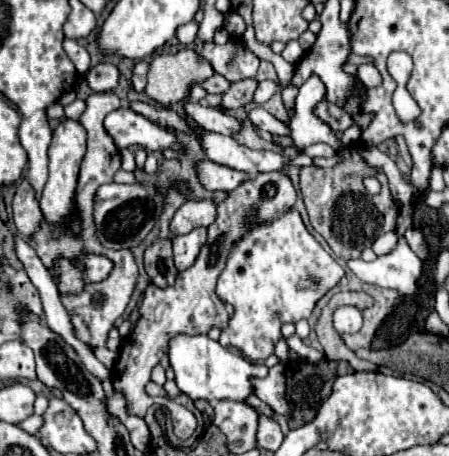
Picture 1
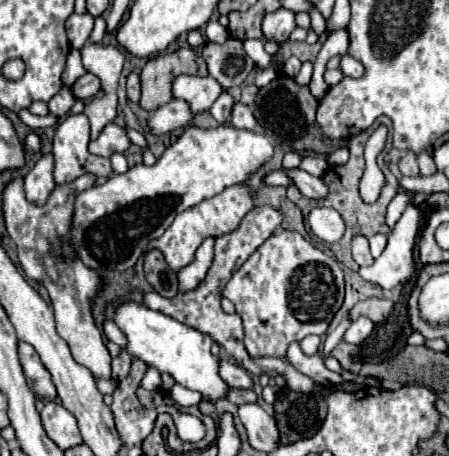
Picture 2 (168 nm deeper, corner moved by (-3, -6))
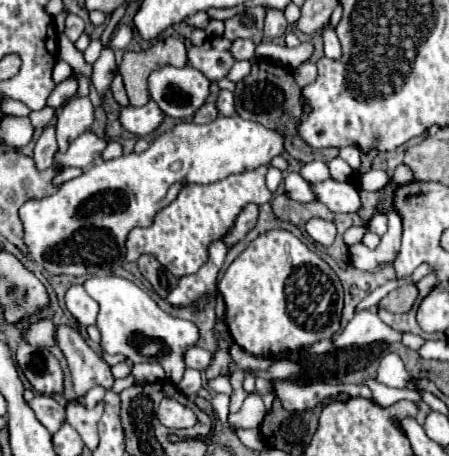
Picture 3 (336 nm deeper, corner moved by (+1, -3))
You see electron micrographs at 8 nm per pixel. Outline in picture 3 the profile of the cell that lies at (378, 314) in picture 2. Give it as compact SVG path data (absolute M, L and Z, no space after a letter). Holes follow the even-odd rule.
M402 285L394 291L390 291L382 301L380 301L380 307L392 311L392 313L406 313L412 309L414 301L418 297L418 289L416 285Z

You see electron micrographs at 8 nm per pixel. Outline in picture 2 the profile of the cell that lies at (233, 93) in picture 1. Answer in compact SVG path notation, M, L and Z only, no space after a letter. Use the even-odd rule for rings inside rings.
M222 92L220 98L212 104L210 114L212 114L220 124L224 124L224 122L228 122L228 118L230 118L230 114L232 114L232 104L234 104L234 98L232 98L228 92Z

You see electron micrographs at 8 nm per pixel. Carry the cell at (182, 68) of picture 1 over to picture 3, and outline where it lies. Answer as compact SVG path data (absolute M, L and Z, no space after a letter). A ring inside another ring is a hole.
M176 37L158 39L150 49L146 51L126 51L122 57L122 63L118 67L118 73L124 79L126 95L130 99L132 107L142 107L150 101L146 77L162 67L162 65L180 65L184 67L188 63L184 41Z

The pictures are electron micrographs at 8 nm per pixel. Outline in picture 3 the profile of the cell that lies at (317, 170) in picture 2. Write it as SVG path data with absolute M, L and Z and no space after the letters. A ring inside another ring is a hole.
M274 157L268 165L262 165L252 171L244 171L240 175L230 175L224 181L216 181L210 185L184 185L178 197L156 213L154 223L150 227L130 229L126 241L126 261L136 261L140 255L154 255L172 275L184 277L196 273L208 261L208 247L212 241L222 239L234 225L238 213L248 203L268 203L272 193L264 185L264 177L268 167L286 169L288 163L284 157Z

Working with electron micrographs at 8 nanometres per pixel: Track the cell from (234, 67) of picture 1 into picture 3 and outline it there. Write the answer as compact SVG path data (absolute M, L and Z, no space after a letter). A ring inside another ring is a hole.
M208 37L204 45L188 49L188 63L190 67L202 71L210 81L218 81L226 77L234 65L230 45L232 43L224 37Z

